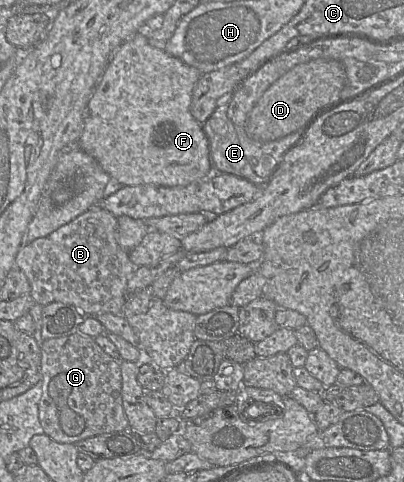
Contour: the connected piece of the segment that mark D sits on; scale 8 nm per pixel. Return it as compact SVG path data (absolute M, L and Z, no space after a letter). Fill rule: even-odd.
M317 59L295 66L268 88L251 110L245 124L247 135L269 142L304 129L320 110L339 100L345 84L346 72L340 61Z

